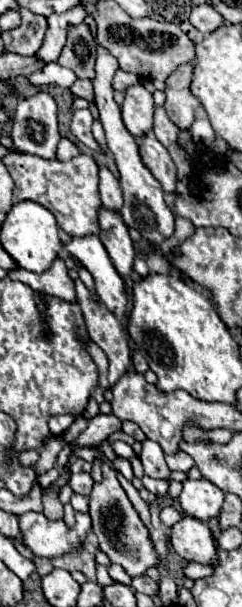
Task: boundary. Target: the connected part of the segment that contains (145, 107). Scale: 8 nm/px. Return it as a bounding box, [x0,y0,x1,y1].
[120,84,154,138]

